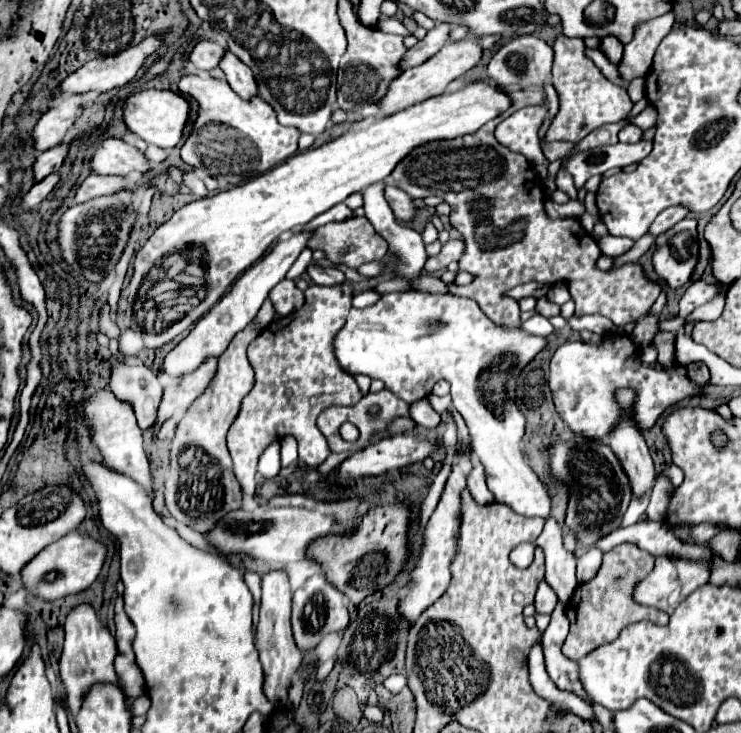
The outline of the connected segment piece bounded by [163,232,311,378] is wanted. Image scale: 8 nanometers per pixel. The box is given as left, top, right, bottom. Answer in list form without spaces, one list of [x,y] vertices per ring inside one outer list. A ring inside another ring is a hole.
[[[295,232],[289,240],[277,242],[275,248],[265,254],[263,258],[257,260],[257,264],[253,264],[249,270],[245,270],[245,274],[241,274],[233,286],[223,294],[223,298],[195,324],[195,328],[165,356],[163,360],[163,372],[171,378],[181,378],[185,374],[189,374],[191,370],[197,370],[197,366],[201,366],[201,362],[205,362],[205,358],[219,358],[229,342],[233,340],[233,336],[237,332],[241,332],[259,312],[261,304],[267,300],[267,294],[271,292],[271,288],[275,284],[279,284],[287,270],[291,268],[291,264],[297,260],[297,256],[301,254],[301,250],[305,250],[307,240],[311,238],[311,232]]]

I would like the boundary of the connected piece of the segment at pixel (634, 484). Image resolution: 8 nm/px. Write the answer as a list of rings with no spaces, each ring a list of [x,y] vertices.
[[[625,412],[625,416],[617,422],[617,430],[609,434],[607,444],[619,456],[629,476],[633,496],[649,492],[655,484],[655,468],[653,468],[653,460],[647,450],[643,432],[641,428],[637,428],[629,412]]]

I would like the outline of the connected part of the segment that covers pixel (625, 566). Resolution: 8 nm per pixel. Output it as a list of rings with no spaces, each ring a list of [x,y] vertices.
[[[619,544],[613,550],[605,552],[597,576],[577,588],[570,601],[572,606],[567,608],[570,630],[563,644],[563,654],[567,658],[579,660],[597,646],[613,642],[621,634],[621,630],[629,624],[649,620],[657,626],[665,626],[669,622],[669,616],[665,612],[639,606],[631,600],[633,586],[639,580],[643,580],[653,570],[653,566],[655,566],[655,558],[649,552],[639,550],[635,544]]]

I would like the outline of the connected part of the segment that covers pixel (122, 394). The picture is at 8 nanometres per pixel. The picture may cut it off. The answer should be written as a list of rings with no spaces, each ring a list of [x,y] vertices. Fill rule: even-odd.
[[[101,348],[101,354],[107,360],[109,372],[111,372],[109,388],[113,390],[113,394],[117,394],[117,398],[133,402],[139,428],[149,430],[157,418],[157,408],[163,394],[161,382],[145,366],[119,362],[105,348]]]

